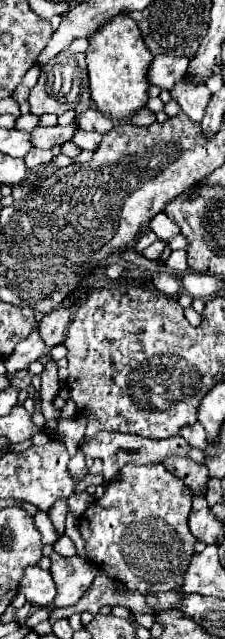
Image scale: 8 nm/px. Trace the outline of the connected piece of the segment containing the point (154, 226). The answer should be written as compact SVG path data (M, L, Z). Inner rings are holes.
M157 213L157 217L153 217L153 221L149 221L149 227L153 233L157 233L157 237L161 241L169 241L181 233L179 227L165 213Z

